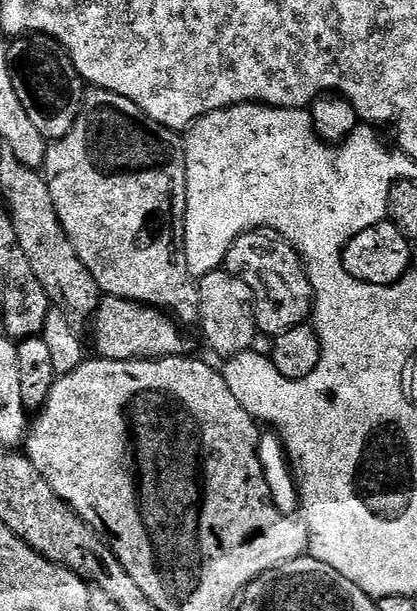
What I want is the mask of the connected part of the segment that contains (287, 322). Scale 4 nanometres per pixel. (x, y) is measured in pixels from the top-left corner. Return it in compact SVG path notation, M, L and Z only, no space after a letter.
M255 230L245 232L232 246L226 255L225 271L240 278L252 290L254 295L254 321L258 323L259 333L264 337L273 338L284 334L284 330L292 330L296 326L307 323L311 319L314 306L314 291L306 273L306 267L298 256L298 251L286 241L284 237L275 232Z

